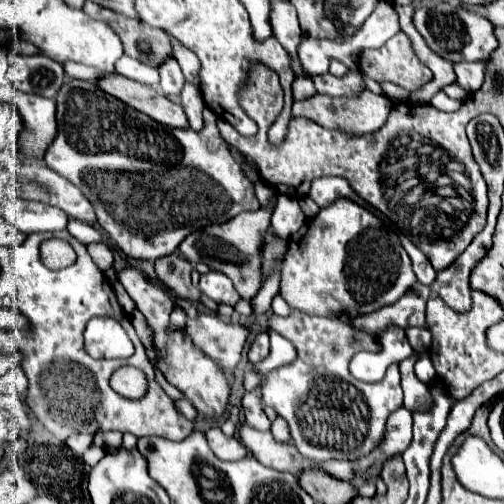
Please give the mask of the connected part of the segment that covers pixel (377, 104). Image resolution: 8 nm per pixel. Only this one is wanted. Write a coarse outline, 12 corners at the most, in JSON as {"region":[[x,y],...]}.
{"region":[[312,79],[292,83],[292,117],[358,135],[386,125],[392,103],[368,89],[320,95]]}

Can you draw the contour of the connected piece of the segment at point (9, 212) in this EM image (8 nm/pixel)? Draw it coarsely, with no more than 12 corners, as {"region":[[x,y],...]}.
{"region":[[14,197],[2,217],[22,233],[58,231],[66,213]]}

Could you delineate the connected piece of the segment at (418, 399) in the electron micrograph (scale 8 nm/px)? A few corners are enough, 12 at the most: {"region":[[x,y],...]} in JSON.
{"region":[[418,353],[400,363],[404,407],[412,413],[432,409],[430,387],[414,365]]}

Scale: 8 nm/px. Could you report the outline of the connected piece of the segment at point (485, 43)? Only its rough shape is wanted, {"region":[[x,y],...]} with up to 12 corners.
{"region":[[438,1],[414,25],[452,63],[482,61],[498,47],[484,15]]}

